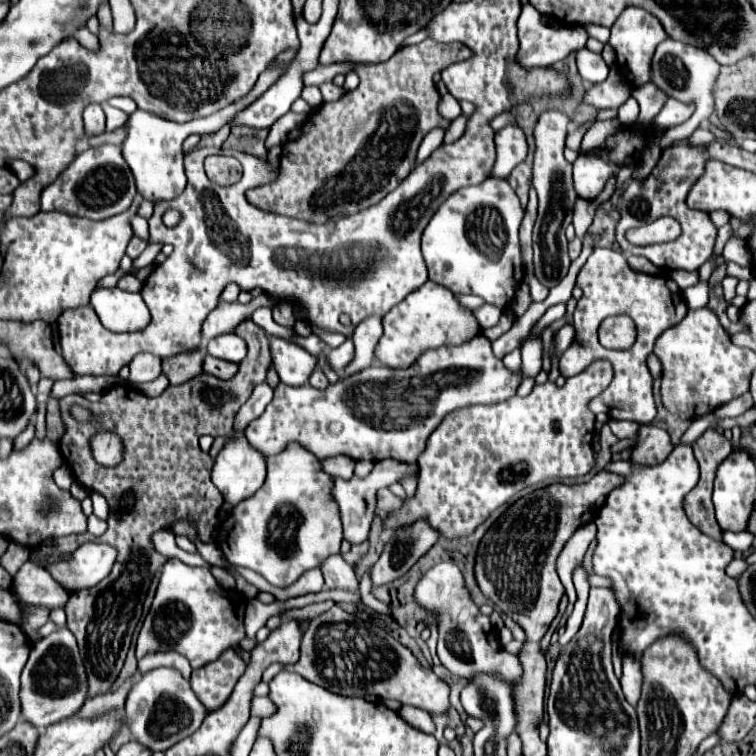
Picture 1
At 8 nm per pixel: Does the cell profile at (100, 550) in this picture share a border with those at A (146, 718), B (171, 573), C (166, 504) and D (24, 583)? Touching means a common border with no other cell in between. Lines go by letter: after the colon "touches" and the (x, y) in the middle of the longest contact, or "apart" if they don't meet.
A: apart
B: apart
C: touches (111, 569)
D: touches (53, 576)

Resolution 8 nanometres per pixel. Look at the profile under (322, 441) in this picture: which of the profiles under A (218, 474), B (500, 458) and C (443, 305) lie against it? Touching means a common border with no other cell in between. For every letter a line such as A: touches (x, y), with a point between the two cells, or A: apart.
A: touches (251, 445)
B: touches (461, 409)
C: touches (425, 351)

